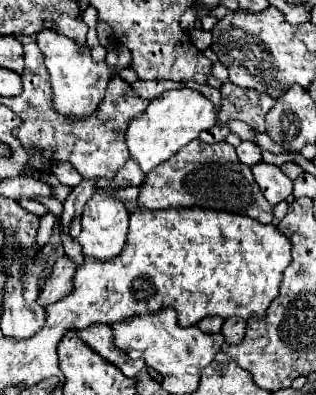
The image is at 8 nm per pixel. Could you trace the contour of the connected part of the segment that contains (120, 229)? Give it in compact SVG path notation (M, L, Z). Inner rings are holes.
M94 193L92 199L84 205L82 233L78 237L78 243L82 245L84 255L94 257L98 261L114 259L124 249L126 231L128 231L128 209L114 197L108 197L104 193Z

